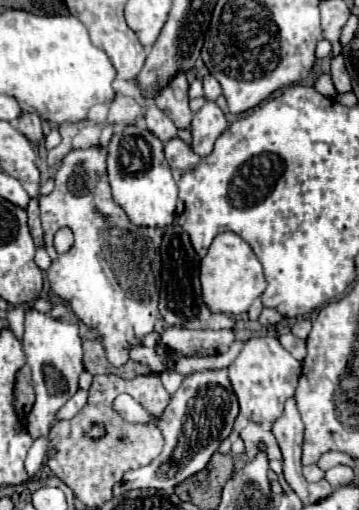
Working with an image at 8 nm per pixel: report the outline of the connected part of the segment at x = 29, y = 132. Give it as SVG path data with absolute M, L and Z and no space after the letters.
M22 112L20 120L18 120L18 130L32 142L40 142L44 138L42 134L42 122L36 114L30 114L30 112Z

